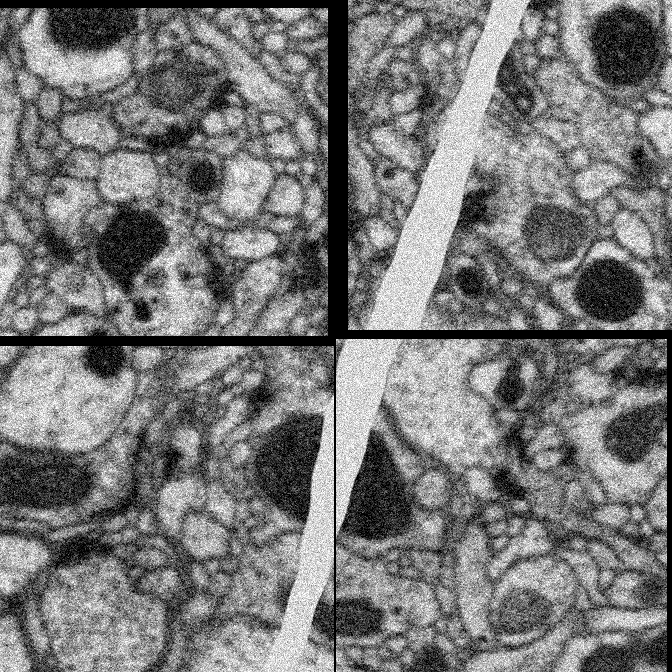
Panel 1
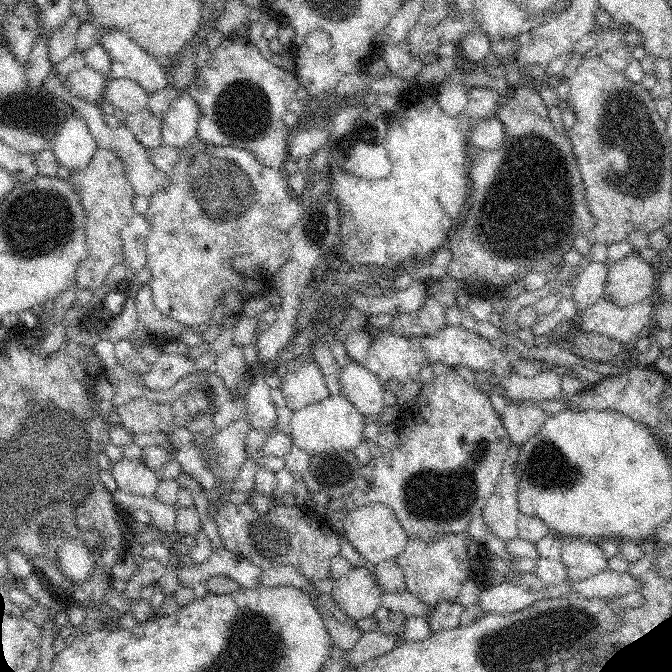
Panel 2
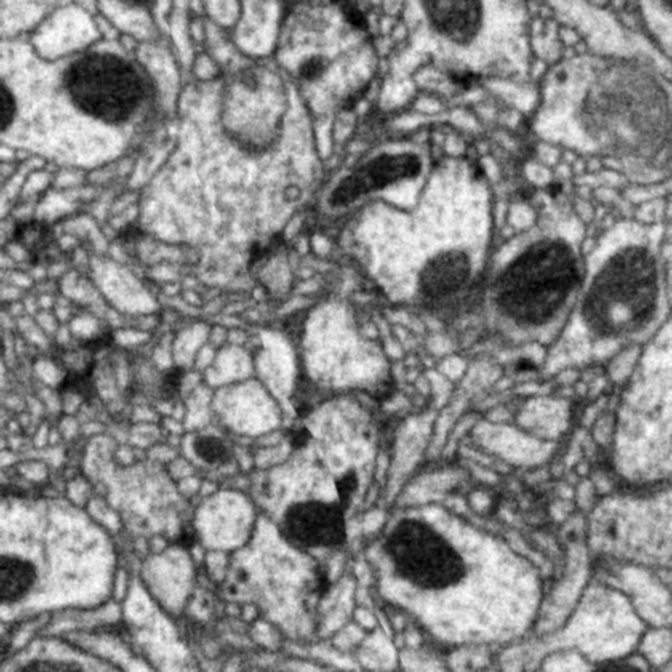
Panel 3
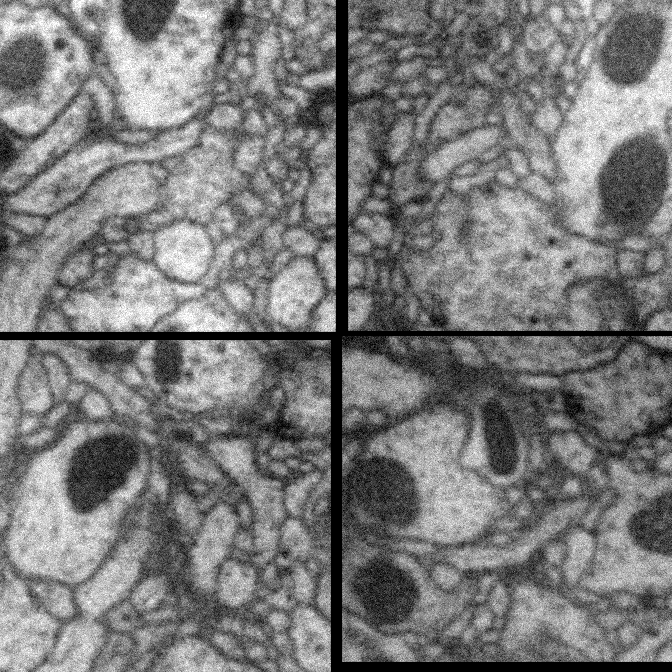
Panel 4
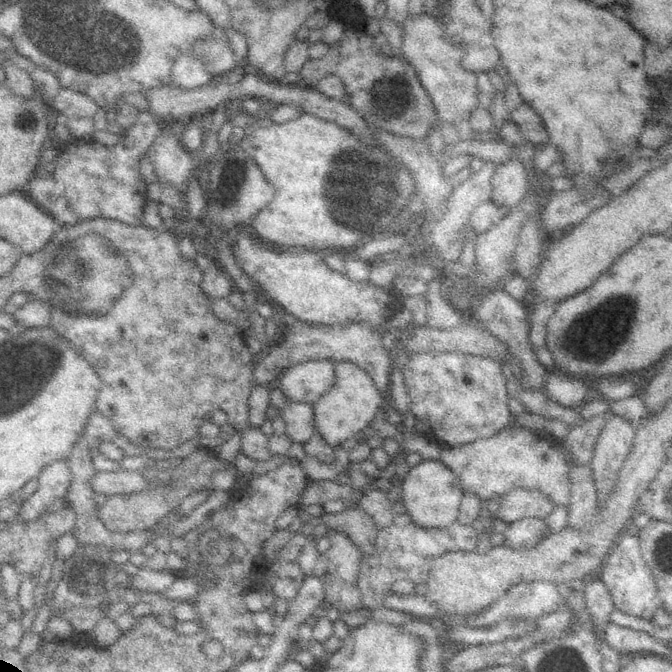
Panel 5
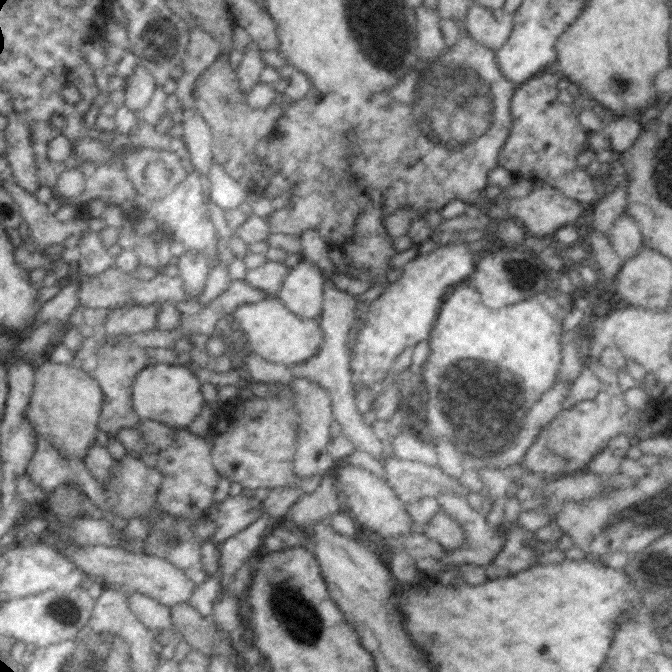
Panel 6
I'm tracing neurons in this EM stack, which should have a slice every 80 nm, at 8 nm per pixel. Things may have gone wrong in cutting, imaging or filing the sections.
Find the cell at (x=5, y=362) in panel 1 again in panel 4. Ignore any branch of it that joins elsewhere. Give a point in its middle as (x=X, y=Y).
(x=34, y=391)

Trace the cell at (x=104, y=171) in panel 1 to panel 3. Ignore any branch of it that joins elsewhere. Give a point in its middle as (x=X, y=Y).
(x=224, y=520)

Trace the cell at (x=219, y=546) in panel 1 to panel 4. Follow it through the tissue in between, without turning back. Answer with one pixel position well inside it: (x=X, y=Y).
(x=237, y=582)

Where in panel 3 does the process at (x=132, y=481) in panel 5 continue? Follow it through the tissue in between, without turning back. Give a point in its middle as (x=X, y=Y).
(x=117, y=282)

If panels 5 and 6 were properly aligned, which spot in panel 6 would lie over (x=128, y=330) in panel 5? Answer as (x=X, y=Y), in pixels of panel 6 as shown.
(x=387, y=134)

